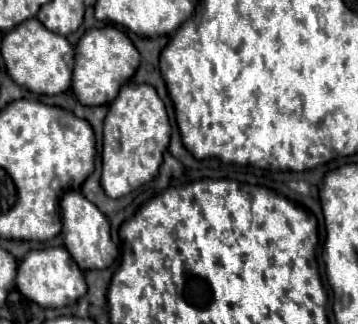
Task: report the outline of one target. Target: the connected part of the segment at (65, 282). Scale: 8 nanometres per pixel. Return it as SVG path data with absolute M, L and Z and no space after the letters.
M62 246L30 250L18 266L16 286L28 300L44 308L60 308L60 306L76 302L78 298L86 294L84 272L78 268L78 264L72 260L72 256Z

